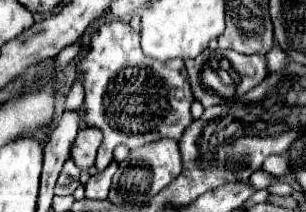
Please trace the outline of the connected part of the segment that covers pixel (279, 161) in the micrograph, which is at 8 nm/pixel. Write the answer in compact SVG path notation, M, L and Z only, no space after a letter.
M270 155L270 157L262 163L260 169L266 171L266 173L270 173L270 175L274 175L274 177L282 177L282 175L286 175L286 173L290 171L290 167L288 167L288 157L286 157L286 155Z

